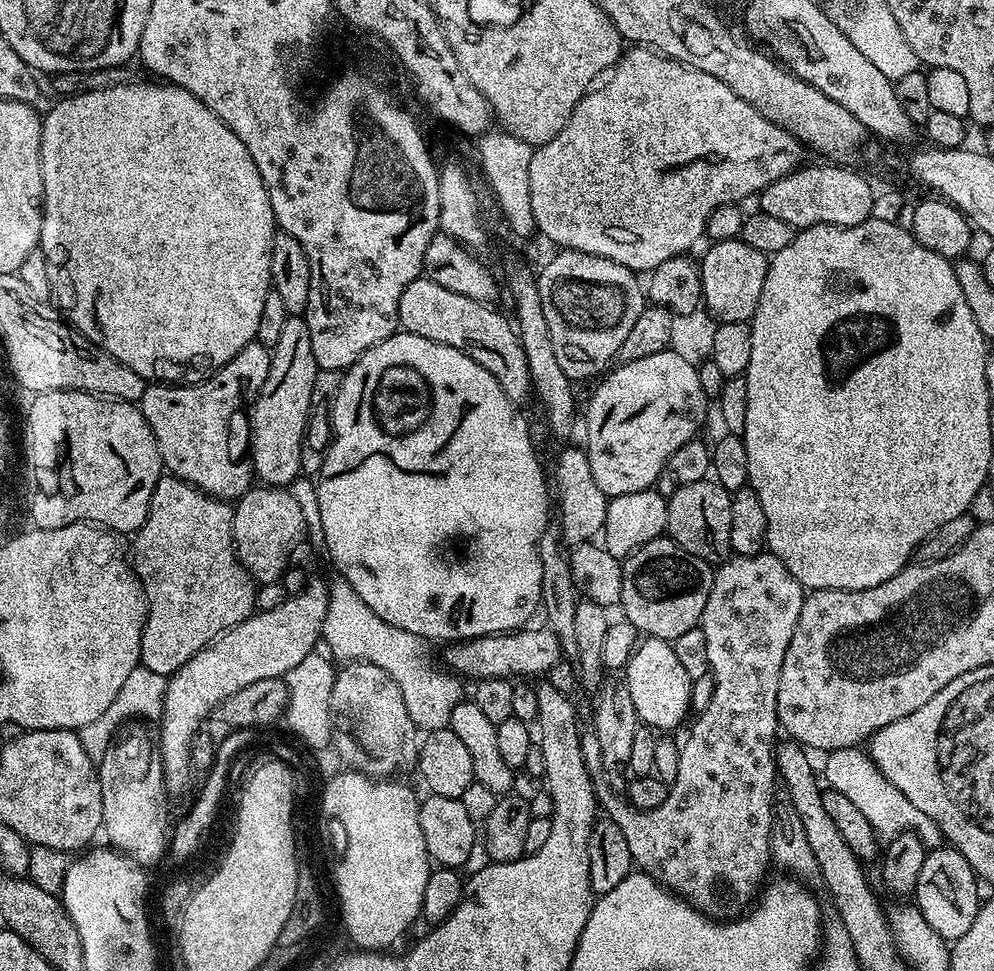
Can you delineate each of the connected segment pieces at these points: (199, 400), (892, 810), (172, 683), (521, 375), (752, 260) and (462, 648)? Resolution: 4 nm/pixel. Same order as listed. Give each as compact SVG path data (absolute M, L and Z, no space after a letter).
M253 342L242 346L242 350L238 350L230 362L226 362L226 366L198 384L177 386L152 382L145 387L138 407L158 442L160 463L171 475L225 502L235 501L253 487L254 473L248 457L248 417L245 415L244 400L240 397L240 387L249 384L252 390L259 390L266 382L266 374L270 374L271 361L270 349L265 344Z
M863 747L839 748L827 753L823 760L823 783L831 791L844 795L870 821L877 836L891 838L904 832L912 832L921 840L925 849L941 847L940 828L933 820L926 818L926 814L922 814L922 810L918 810L918 806L914 806L914 802L910 802L910 798L906 798L906 794L902 794L902 790L898 790L894 782L884 777L882 770L878 770L871 755Z
M309 579L304 585L304 589L298 594L293 596L288 596L282 601L278 606L274 606L274 610L266 610L265 612L257 611L255 614L248 617L247 620L244 620L238 626L234 626L230 630L226 630L222 635L216 637L215 640L212 640L204 647L202 650L198 650L198 654L194 654L194 658L187 660L183 666L178 669L177 672L172 673L167 690L167 698L165 700L165 712L162 719L159 721L158 727L160 727L160 736L158 732L158 755L163 763L165 773L169 777L176 776L179 772L189 771L190 768L190 745L192 740L195 738L196 733L201 731L204 719L208 715L215 713L219 709L221 702L226 699L228 696L233 696L238 694L238 690L242 690L246 686L250 686L254 682L262 682L263 680L275 680L277 678L287 677L290 670L294 670L294 666L298 666L298 662L302 662L302 658L306 658L310 655L311 652L317 647L318 641L321 639L324 623L326 622L326 612L328 610L328 584L325 581L312 580Z
M421 278L410 282L398 302L399 327L410 334L430 338L439 344L460 348L478 366L490 370L502 386L502 390L513 402L521 402L533 391L532 375L526 362L524 347L520 344L517 329L504 316L499 316L488 304L480 304L466 294L454 294L438 286L438 282Z
M739 238L718 240L707 245L704 260L699 261L700 281L702 282L702 304L713 316L713 321L748 322L756 313L758 302L762 298L762 286L766 282L769 257L762 255L754 246L746 246Z
M525 626L514 632L494 636L475 636L472 640L452 642L447 645L444 660L457 677L469 676L472 682L494 678L528 678L524 676L543 677L562 658L558 638L547 626L532 628Z

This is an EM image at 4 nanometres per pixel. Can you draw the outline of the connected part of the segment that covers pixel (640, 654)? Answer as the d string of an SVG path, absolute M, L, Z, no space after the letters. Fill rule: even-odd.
M653 636L641 639L632 652L631 658L628 659L626 675L628 675L626 677L626 683L630 690L630 699L634 701L636 718L641 725L653 730L676 728L683 722L684 715L689 715L692 707L692 703L690 702L692 680L686 674L686 669L682 666L682 662L678 662L678 654L674 654L674 650L669 641L659 640Z

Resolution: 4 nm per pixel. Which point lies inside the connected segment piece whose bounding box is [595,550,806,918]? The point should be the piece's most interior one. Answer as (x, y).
(709, 843)

